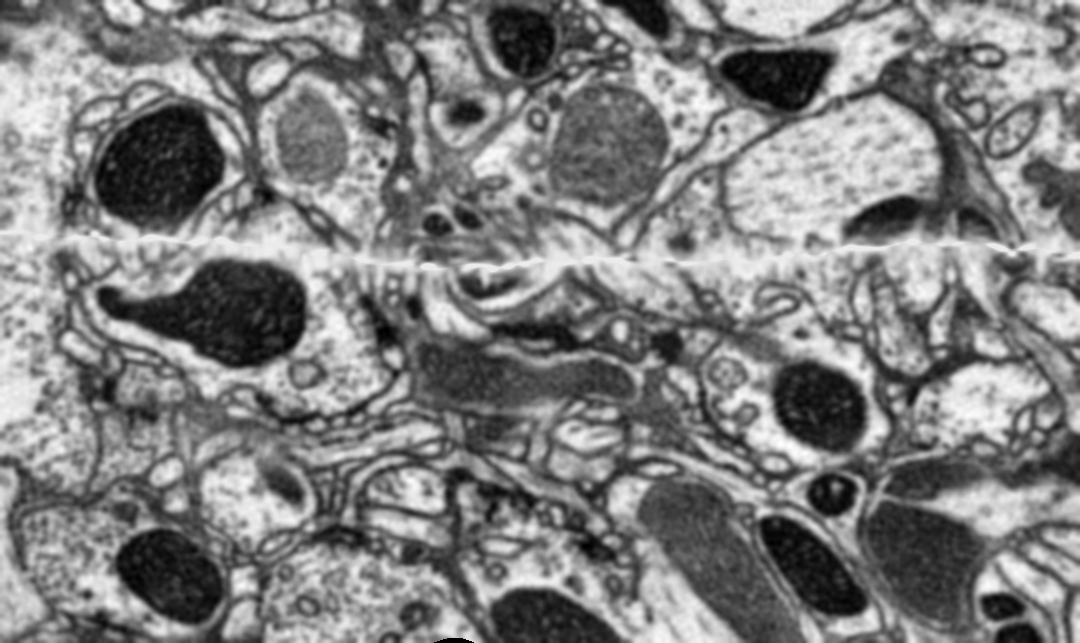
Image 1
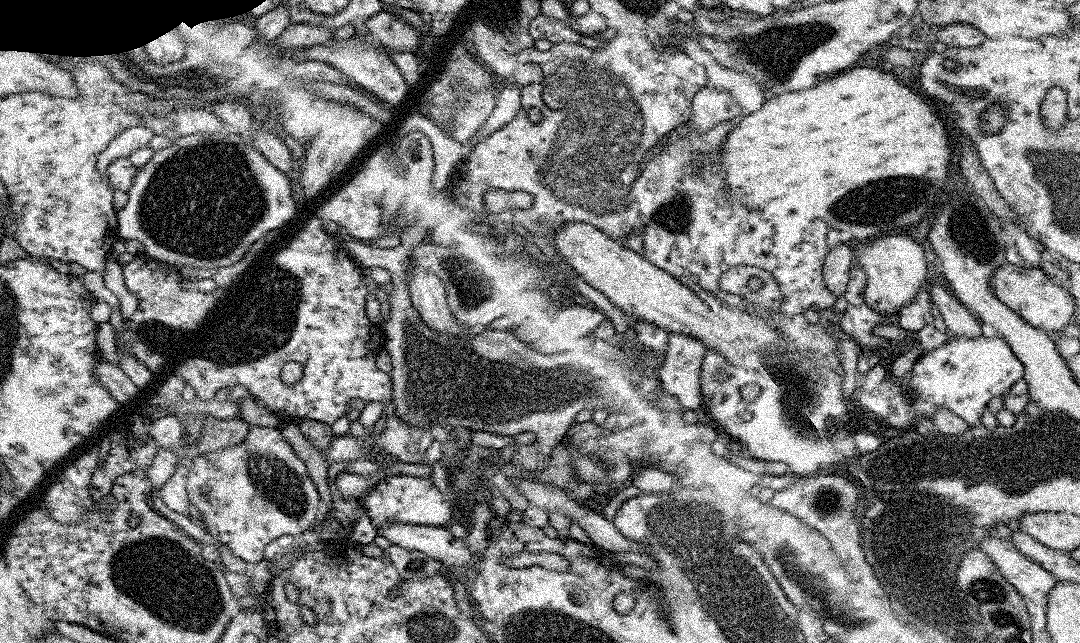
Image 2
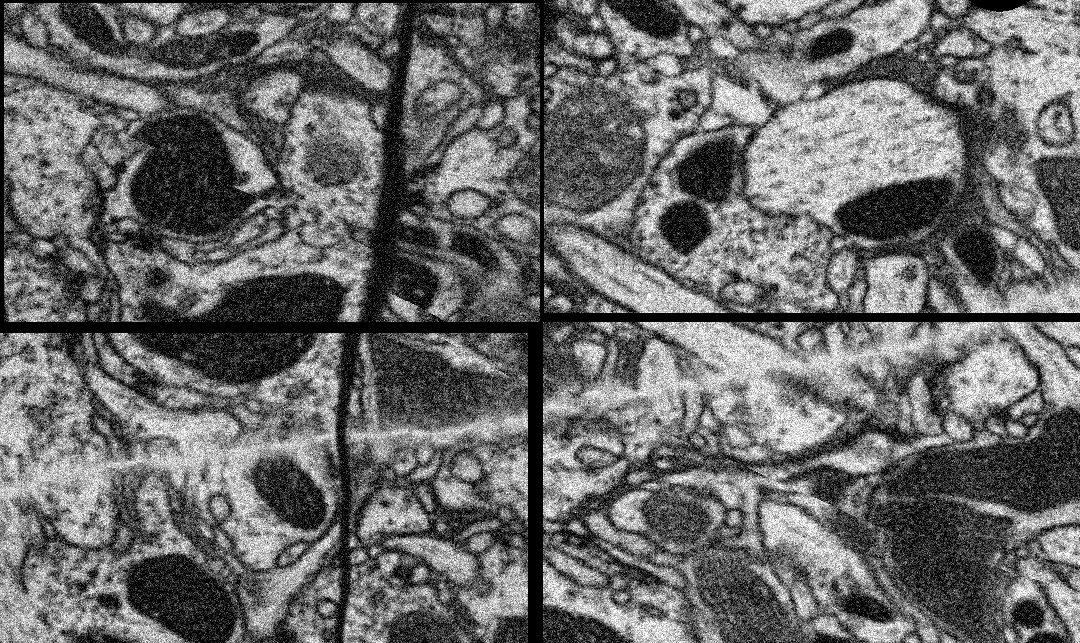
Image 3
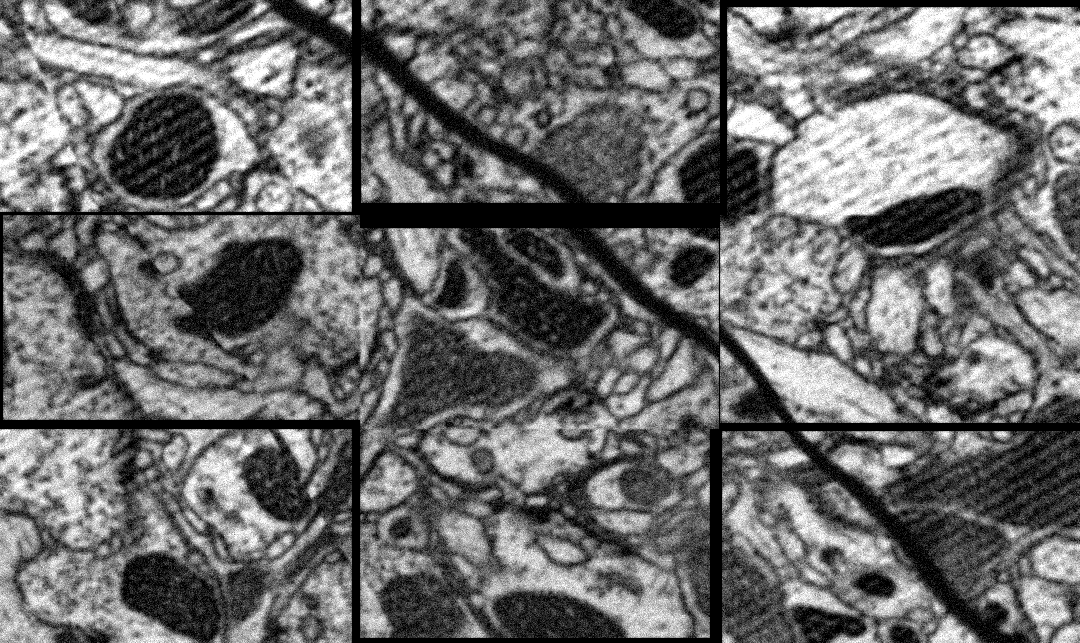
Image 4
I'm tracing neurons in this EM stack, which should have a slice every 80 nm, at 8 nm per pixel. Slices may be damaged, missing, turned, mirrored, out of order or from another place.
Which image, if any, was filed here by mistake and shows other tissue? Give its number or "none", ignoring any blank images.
none

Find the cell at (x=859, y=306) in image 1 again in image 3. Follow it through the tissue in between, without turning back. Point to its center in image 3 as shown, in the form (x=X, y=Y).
(x=841, y=271)

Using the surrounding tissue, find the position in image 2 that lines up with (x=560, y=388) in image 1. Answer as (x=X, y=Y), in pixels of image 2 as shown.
(x=560, y=396)

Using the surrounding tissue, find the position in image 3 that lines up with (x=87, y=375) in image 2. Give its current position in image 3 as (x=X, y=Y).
(x=56, y=363)

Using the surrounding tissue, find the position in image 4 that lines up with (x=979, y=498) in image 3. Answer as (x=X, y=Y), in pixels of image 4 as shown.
(x=966, y=508)

